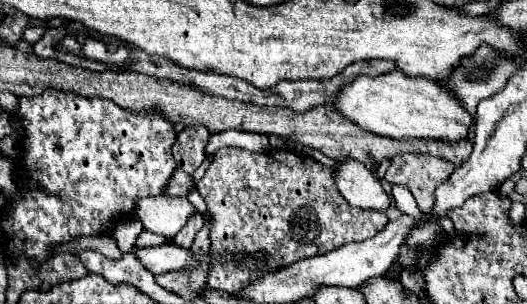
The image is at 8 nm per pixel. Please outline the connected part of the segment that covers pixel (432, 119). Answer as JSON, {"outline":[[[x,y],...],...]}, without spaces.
{"outline":[[[397,69],[377,77],[357,77],[339,91],[335,109],[359,127],[389,139],[439,139],[453,145],[465,139],[473,125],[473,115],[445,85],[427,77],[407,77]]]}

